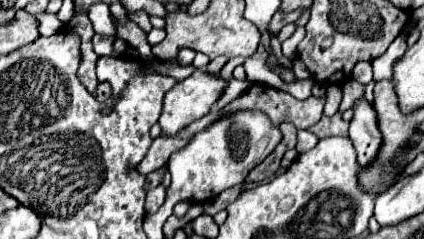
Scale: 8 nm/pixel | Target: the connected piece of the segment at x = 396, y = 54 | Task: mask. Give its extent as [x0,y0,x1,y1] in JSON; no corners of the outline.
[371,34,407,82]

